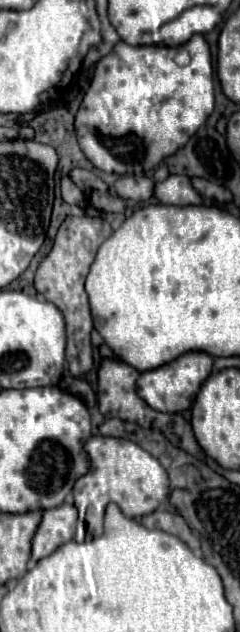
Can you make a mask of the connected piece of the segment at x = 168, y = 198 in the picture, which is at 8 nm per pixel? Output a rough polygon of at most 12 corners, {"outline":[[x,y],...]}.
{"outline":[[169,174],[155,182],[161,204],[201,204],[189,176]]}

